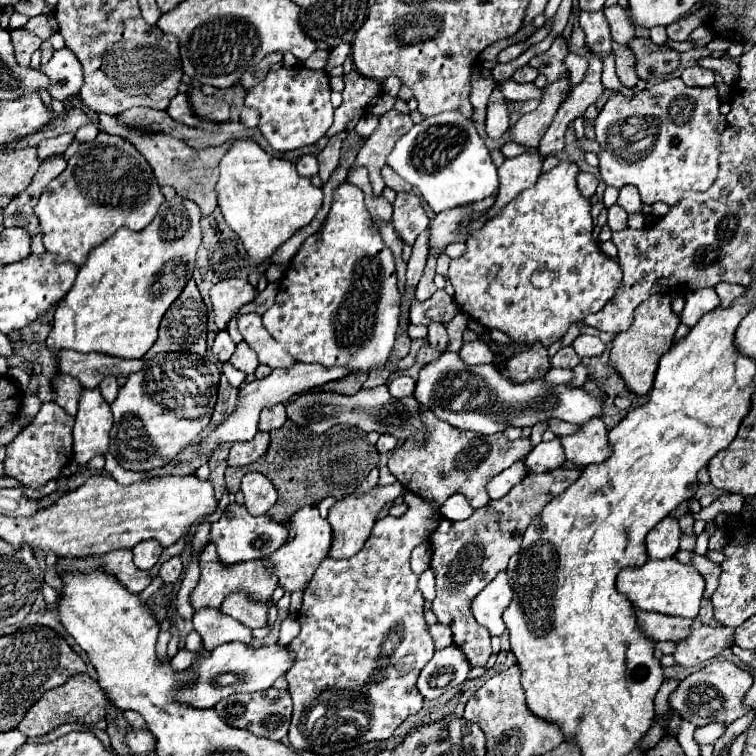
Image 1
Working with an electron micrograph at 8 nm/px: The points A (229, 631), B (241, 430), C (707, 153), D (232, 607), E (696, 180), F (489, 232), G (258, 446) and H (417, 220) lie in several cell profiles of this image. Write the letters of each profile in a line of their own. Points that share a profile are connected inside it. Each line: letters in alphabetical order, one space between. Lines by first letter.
A
B
C E
D
F
G
H

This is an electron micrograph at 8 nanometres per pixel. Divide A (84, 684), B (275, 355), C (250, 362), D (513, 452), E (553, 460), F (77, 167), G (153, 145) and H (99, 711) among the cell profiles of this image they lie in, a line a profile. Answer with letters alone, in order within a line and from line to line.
A H
B
C
D
E
F
G

